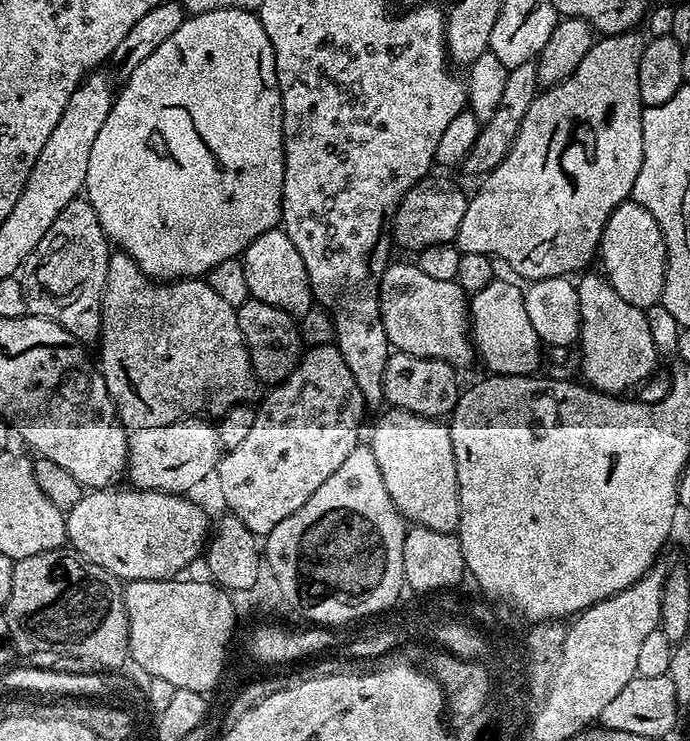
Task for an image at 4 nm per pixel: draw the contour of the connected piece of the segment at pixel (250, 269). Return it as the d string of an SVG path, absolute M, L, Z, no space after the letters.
M277 226L266 234L258 234L258 238L254 238L254 242L250 242L248 249L242 253L242 259L251 299L266 302L266 306L278 306L278 310L286 310L286 314L297 318L305 316L314 307L306 262L302 262L302 254L298 254L283 227Z

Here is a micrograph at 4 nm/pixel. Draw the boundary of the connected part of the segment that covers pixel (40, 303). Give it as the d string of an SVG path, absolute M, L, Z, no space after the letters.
M87 198L72 200L58 214L54 226L46 230L42 242L28 255L19 273L26 306L33 316L58 322L85 346L99 341L102 326L102 297L106 286L106 270L110 255L110 241L105 236Z

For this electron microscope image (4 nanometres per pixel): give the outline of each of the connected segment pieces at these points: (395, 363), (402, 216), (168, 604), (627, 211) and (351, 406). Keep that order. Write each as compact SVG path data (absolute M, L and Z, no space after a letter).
M393 351L388 357L386 374L382 378L384 398L393 409L401 412L413 412L418 416L433 418L448 418L460 401L462 391L462 384L456 381L456 376L458 376L457 369L441 360L418 358L414 354Z
M429 175L410 189L402 198L402 202L396 207L396 214L392 217L391 235L395 243L404 248L409 248L412 254L419 254L426 246L438 246L439 244L453 243L458 234L458 226L462 226L462 214L466 214L468 196L452 180L444 176Z
M173 578L171 580L130 580L124 584L124 601L126 602L126 614L128 615L128 625L130 626L130 638L128 639L128 650L131 663L137 664L142 671L148 672L151 678L166 678L170 686L181 688L182 690L194 690L195 692L211 693L219 683L216 672L220 669L220 658L223 656L224 643L228 638L230 627L234 627L232 613L236 611L237 605L232 602L233 597L222 588L217 588L215 584L204 580L184 580L185 578Z
M633 200L618 205L603 228L598 252L604 262L605 279L618 291L620 298L645 310L661 303L665 288L667 250L661 228L648 210Z
M335 343L308 348L301 355L296 369L281 384L269 387L267 392L268 397L256 408L254 426L250 426L248 437L239 446L227 449L221 455L214 473L214 480L220 483L220 496L224 499L225 506L228 507L225 509L231 515L236 516L238 522L242 522L242 526L246 526L246 530L253 532L257 538L267 538L270 530L274 530L274 526L278 526L278 522L290 518L290 514L294 514L294 510L302 510L302 506L306 506L306 501L314 495L314 490L318 490L318 486L322 486L322 482L326 482L326 478L330 478L330 474L334 474L334 470L338 470L338 466L342 466L342 462L346 462L346 458L350 458L354 446L358 446L362 442L360 427L364 424L364 411L366 411L362 390L358 390L358 382L354 382L354 374L350 374L350 366L346 366L346 358L342 358Z

